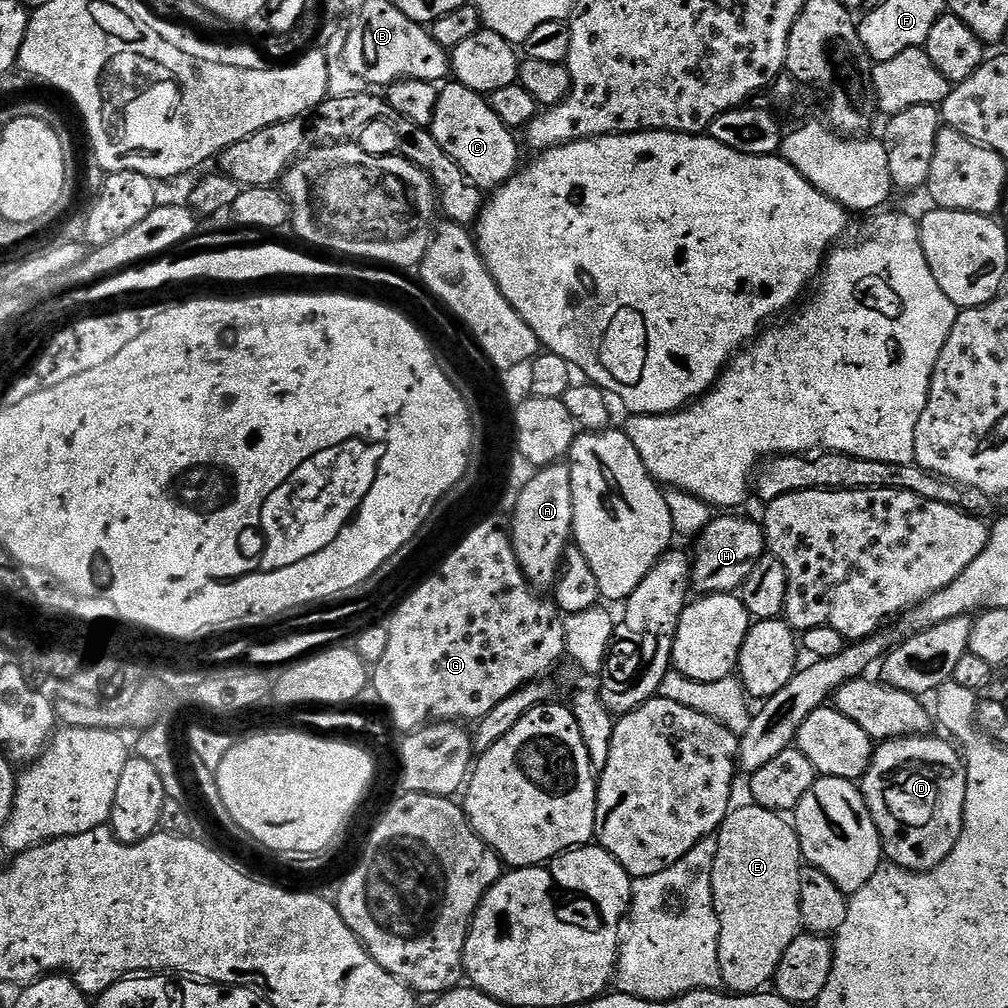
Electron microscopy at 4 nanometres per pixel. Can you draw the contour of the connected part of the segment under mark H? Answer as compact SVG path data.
M720 514L712 518L700 532L696 544L696 556L692 560L692 579L690 581L697 593L714 592L735 593L744 585L744 579L754 570L754 566L765 555L764 530L759 523L743 520L740 514Z

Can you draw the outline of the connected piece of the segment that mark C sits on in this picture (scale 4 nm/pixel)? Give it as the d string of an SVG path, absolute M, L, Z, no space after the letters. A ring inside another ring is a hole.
M455 82L440 88L438 102L434 106L434 118L430 125L434 138L467 176L481 190L501 188L521 167L520 148L516 145L513 129L504 125L502 118L494 114L491 103L481 93Z

